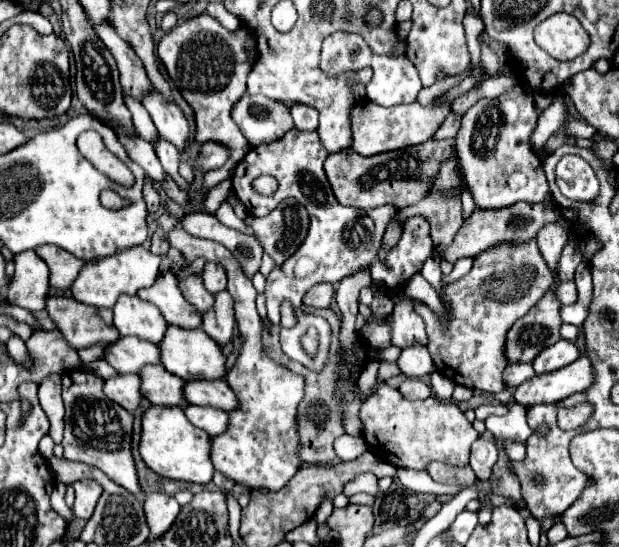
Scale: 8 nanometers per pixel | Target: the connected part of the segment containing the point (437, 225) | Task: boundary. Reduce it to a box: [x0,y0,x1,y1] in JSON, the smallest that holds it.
[400,192,462,253]

